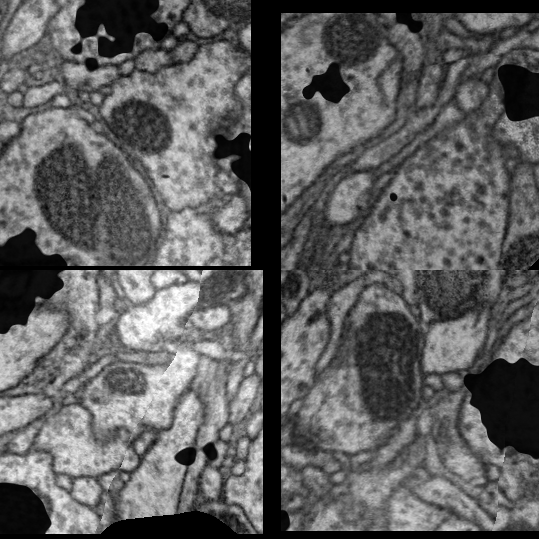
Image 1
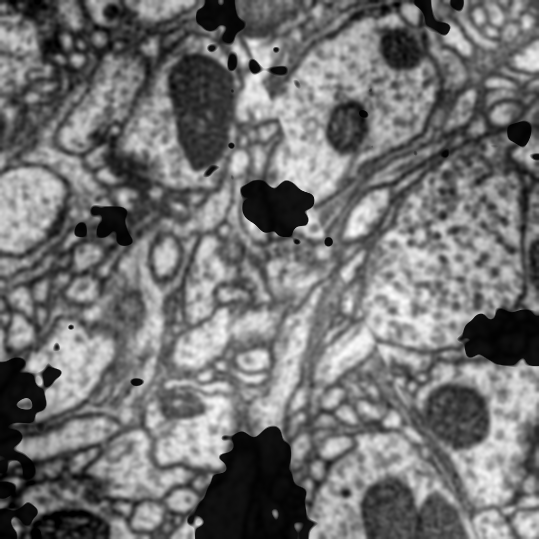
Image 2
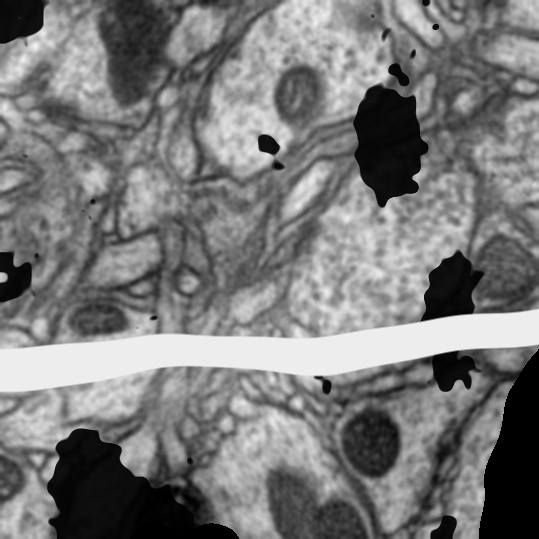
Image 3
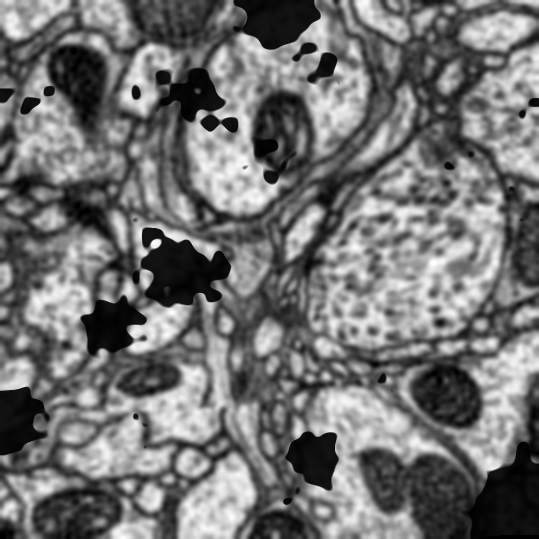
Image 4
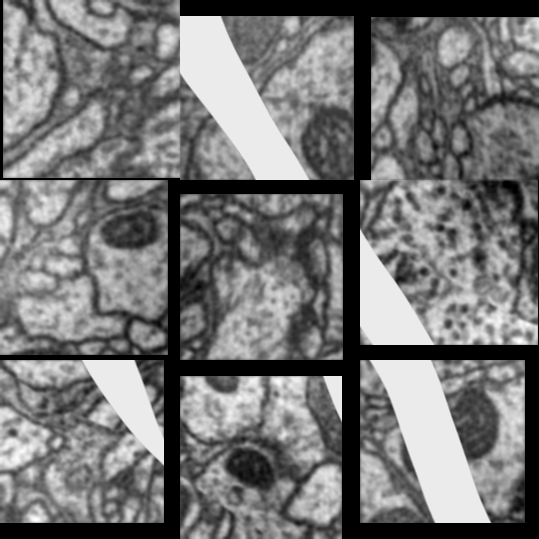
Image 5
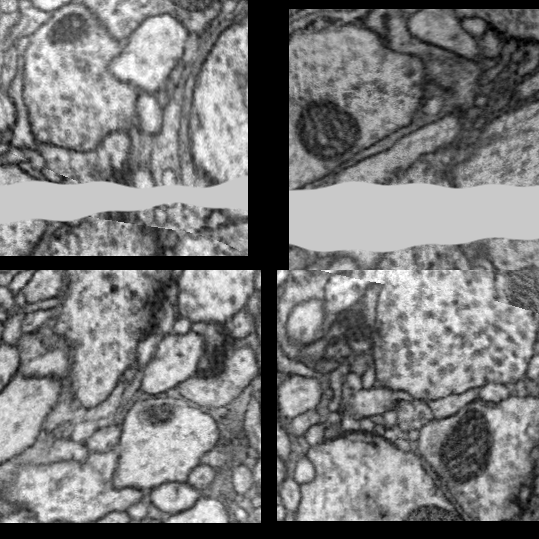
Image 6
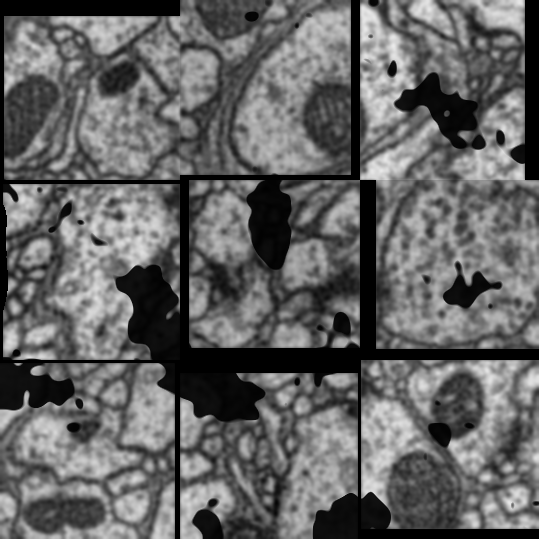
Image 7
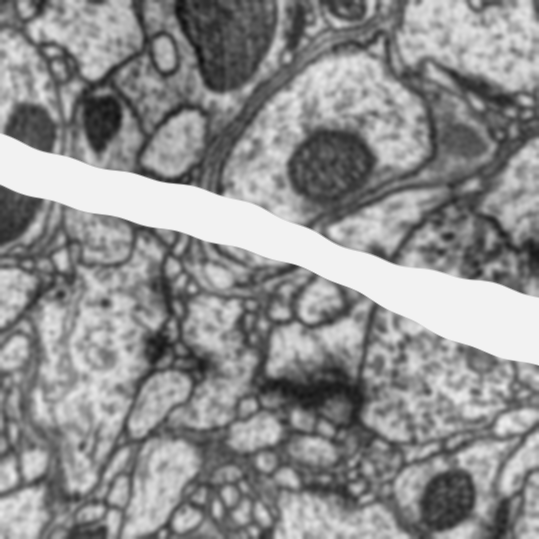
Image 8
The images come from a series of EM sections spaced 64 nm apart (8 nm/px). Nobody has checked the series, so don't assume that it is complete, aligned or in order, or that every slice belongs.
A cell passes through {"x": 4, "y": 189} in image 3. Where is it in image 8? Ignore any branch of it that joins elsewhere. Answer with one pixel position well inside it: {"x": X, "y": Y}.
{"x": 17, "y": 351}

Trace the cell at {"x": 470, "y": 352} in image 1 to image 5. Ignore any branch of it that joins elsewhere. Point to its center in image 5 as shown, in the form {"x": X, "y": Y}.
{"x": 331, "y": 490}

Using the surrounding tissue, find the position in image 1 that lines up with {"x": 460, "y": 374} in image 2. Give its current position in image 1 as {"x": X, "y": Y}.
{"x": 134, "y": 86}

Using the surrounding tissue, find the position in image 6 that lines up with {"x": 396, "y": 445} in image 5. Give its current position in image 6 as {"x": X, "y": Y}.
{"x": 432, "y": 443}

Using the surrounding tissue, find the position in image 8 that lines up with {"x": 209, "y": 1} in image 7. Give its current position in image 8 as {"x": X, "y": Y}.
{"x": 204, "y": 58}

